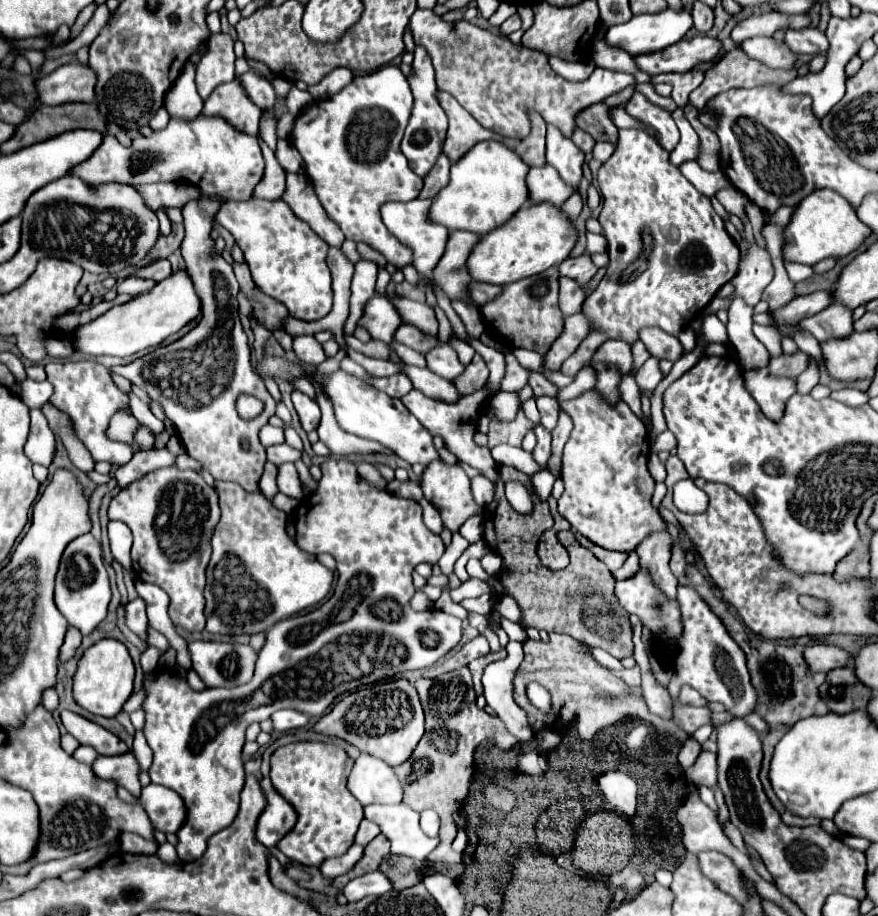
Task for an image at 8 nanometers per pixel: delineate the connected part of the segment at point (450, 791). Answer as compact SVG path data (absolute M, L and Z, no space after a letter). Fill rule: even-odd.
M467 666L457 668L453 672L441 674L439 678L419 678L415 688L421 696L421 704L425 710L425 736L417 744L415 752L407 762L395 768L397 776L401 776L401 784L405 784L405 804L415 810L433 808L441 818L439 838L441 844L429 854L429 862L461 862L461 856L451 850L451 842L457 834L457 826L453 820L453 812L461 808L473 778L473 750L485 738L497 738L503 750L509 750L517 738L509 734L499 718L491 718L487 712L479 710L475 704L475 690L471 672Z

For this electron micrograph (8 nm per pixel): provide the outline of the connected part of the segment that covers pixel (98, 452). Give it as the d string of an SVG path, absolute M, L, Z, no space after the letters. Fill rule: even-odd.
M51 362L45 366L45 372L47 372L47 380L55 388L53 396L49 398L51 406L55 406L57 410L69 416L75 436L85 444L93 460L97 462L103 460L117 466L127 464L133 458L133 452L129 452L125 444L111 442L105 436L105 428L109 426L113 412L129 404L129 398L111 380L109 370L97 362Z

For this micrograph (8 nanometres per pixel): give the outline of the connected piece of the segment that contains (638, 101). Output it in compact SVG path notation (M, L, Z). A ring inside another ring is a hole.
M633 94L633 98L627 102L627 110L625 110L631 118L643 122L645 126L653 128L655 132L655 140L657 144L671 152L677 142L679 142L679 130L671 118L671 112L651 104L643 94Z

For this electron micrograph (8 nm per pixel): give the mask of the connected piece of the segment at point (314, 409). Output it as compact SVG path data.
M293 390L291 398L293 398L293 404L295 404L295 410L299 414L299 420L301 420L303 430L305 432L315 430L319 426L319 420L321 420L321 410L319 410L317 402L313 402L309 396L305 396L299 390Z

